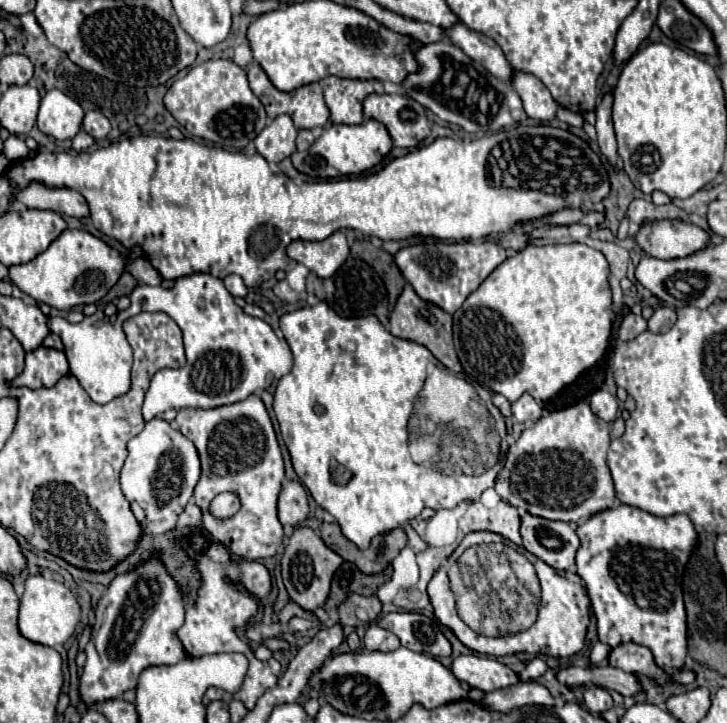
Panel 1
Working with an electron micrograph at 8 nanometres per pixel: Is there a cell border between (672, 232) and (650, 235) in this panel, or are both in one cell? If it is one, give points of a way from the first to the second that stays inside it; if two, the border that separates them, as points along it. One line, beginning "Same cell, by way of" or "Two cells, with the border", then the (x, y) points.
Same cell, by way of (661, 232)

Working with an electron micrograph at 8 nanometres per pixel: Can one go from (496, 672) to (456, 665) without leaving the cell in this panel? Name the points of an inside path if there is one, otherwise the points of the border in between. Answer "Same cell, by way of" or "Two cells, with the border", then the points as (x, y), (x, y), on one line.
Same cell, by way of (480, 671)

